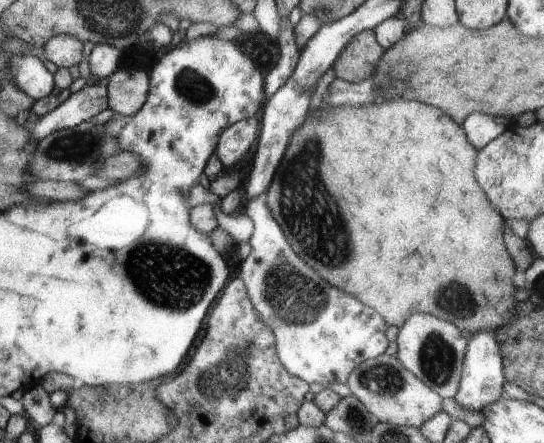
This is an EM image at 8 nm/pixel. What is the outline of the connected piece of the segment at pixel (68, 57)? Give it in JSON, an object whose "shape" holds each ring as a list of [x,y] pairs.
{"shape":[[[68,34],[54,35],[43,48],[44,57],[64,72],[80,63],[84,50],[82,41],[77,36]]]}

